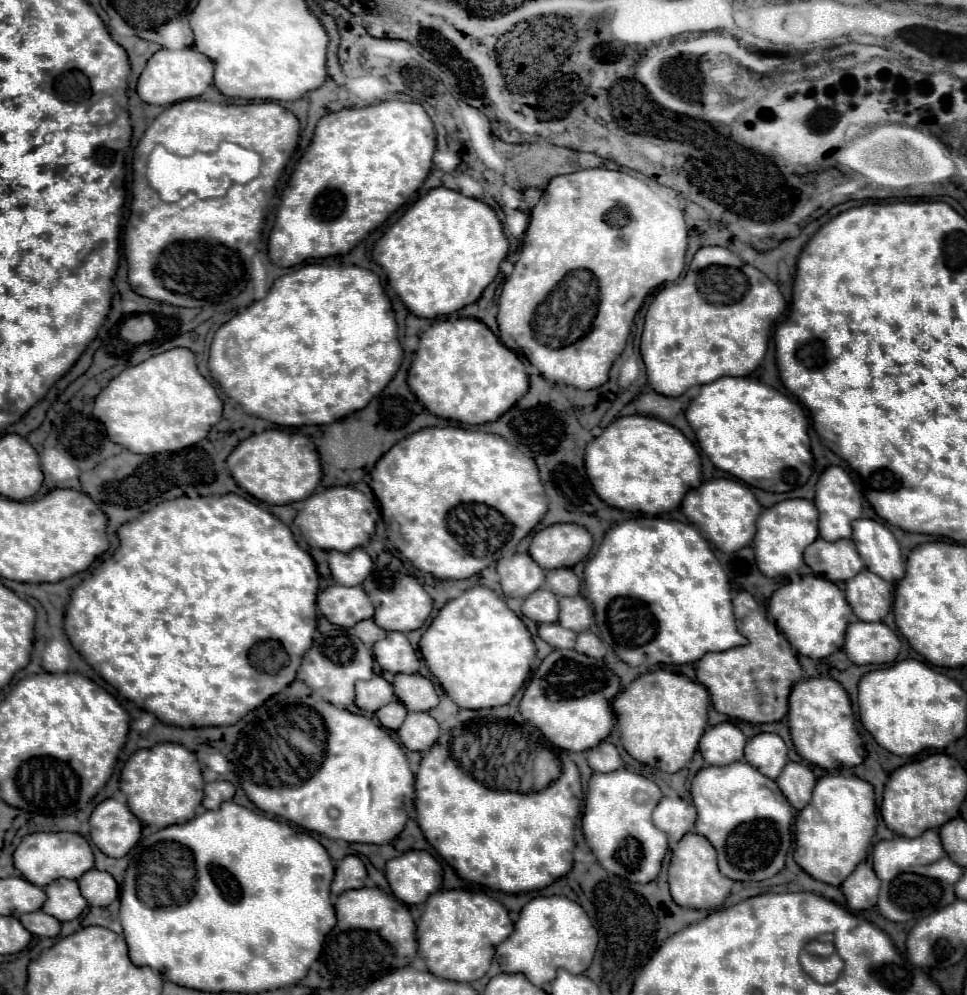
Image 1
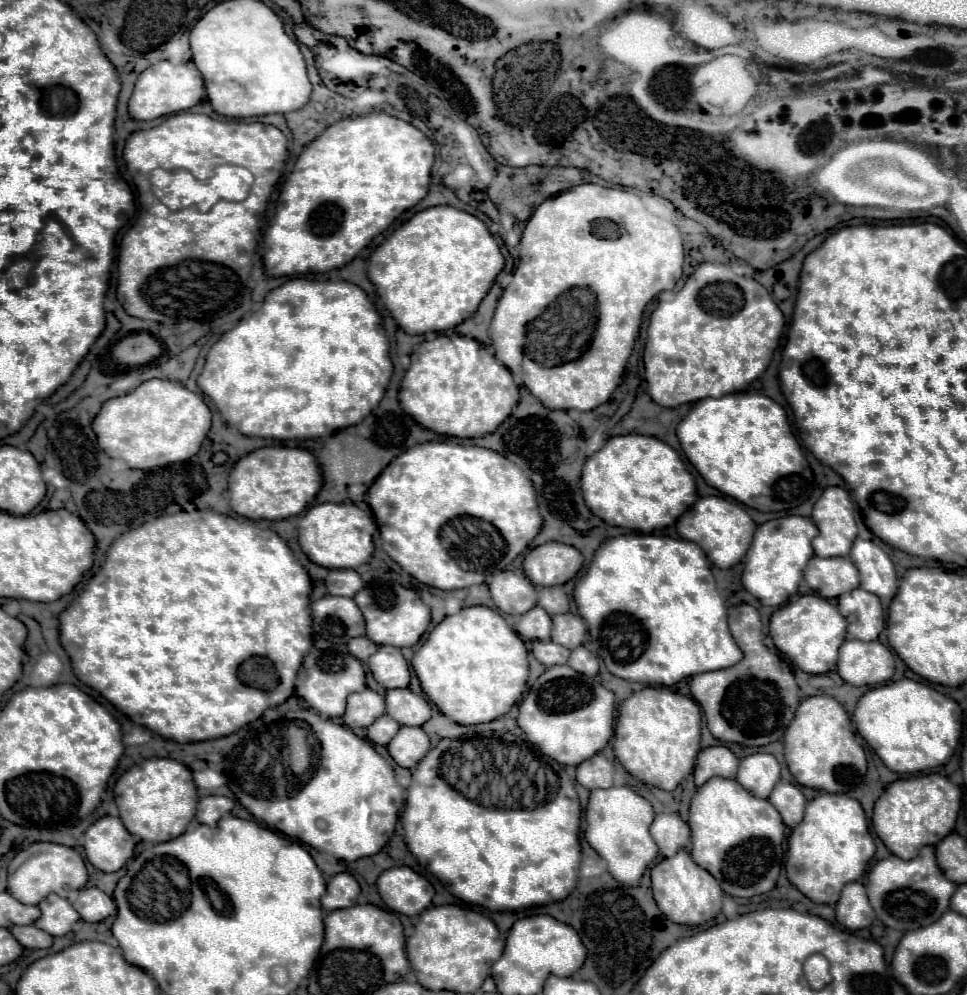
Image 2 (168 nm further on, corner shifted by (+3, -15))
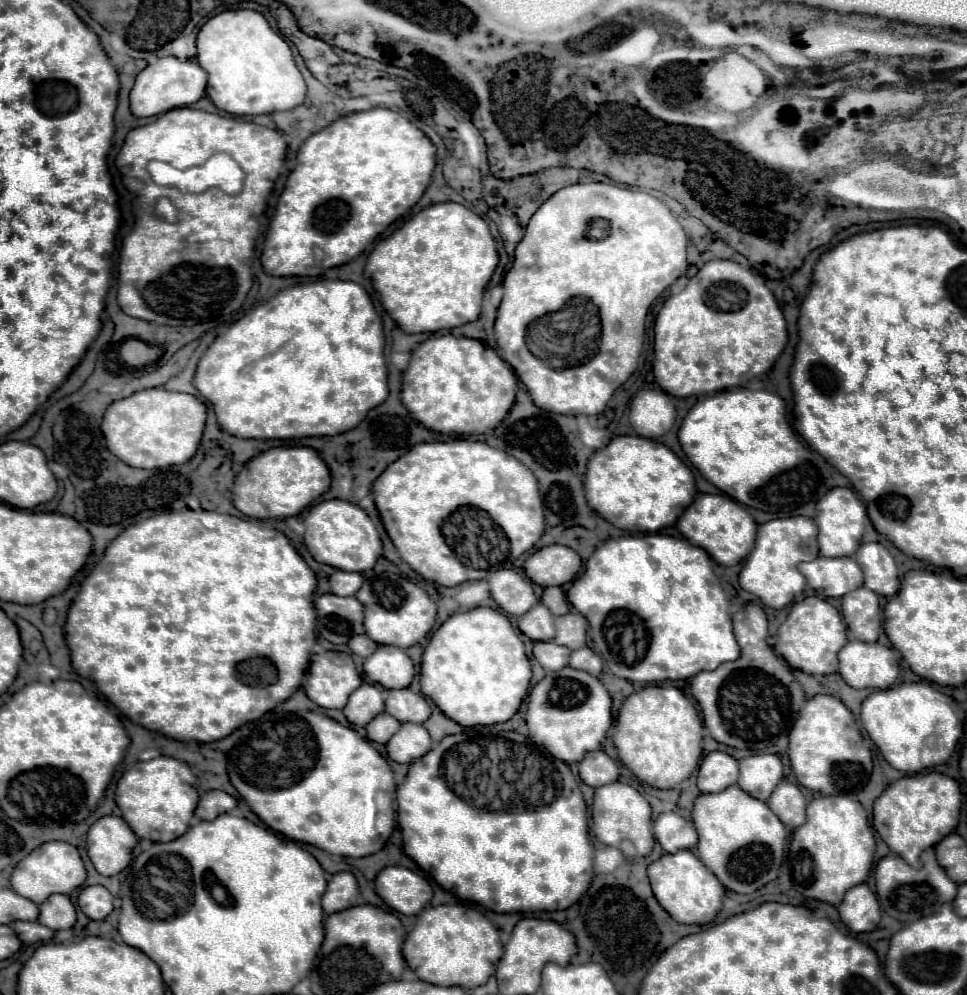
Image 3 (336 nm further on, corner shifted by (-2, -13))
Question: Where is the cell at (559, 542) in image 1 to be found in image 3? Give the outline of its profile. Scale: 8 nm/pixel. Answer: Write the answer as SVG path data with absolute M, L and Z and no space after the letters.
M561 544L545 546L525 560L525 574L539 586L563 586L581 570L581 556Z

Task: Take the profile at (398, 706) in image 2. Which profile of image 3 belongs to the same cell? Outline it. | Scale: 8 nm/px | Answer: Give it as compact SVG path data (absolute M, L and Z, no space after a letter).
M409 688L389 690L387 700L385 700L385 708L399 722L423 724L431 716L431 706L427 704L427 700L421 694L411 692Z

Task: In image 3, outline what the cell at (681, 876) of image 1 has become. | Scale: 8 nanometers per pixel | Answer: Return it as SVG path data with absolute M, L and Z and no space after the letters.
M681 850L679 854L665 854L647 868L651 888L659 904L681 924L709 924L721 910L721 900L725 886L699 862L691 850Z

